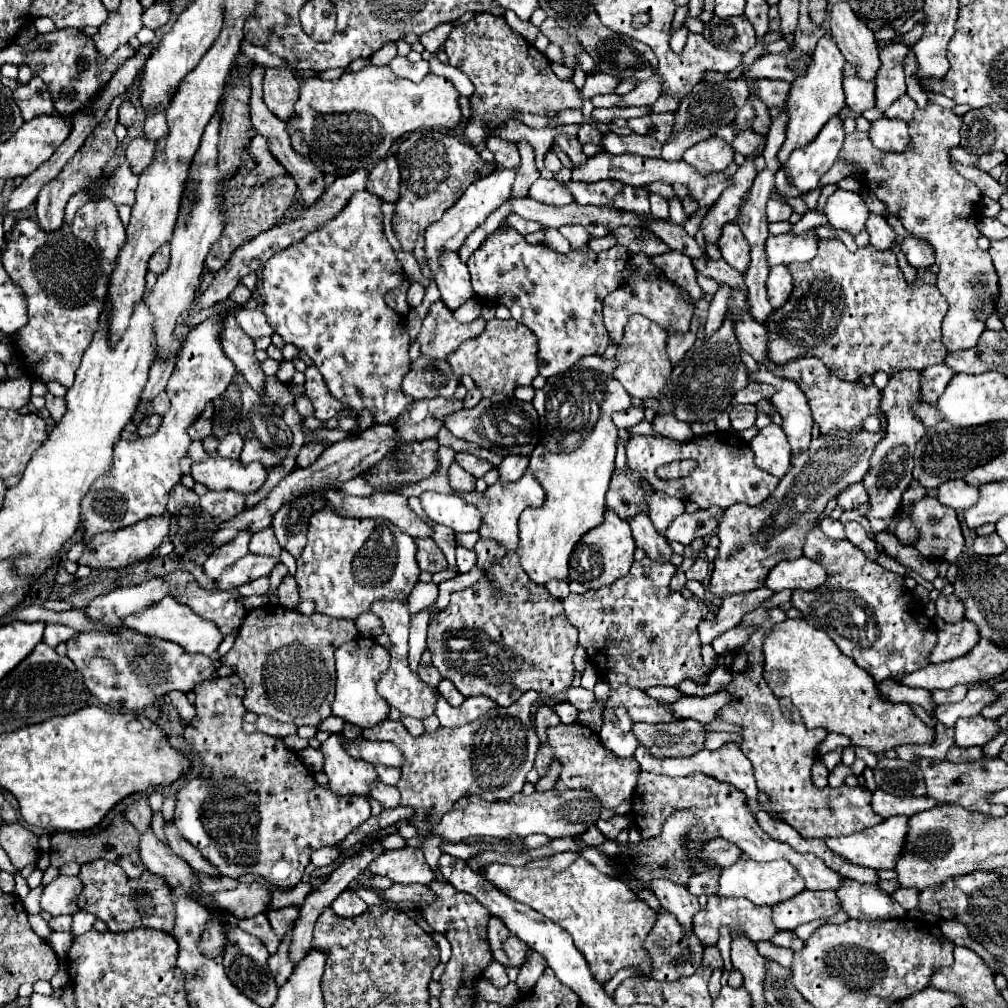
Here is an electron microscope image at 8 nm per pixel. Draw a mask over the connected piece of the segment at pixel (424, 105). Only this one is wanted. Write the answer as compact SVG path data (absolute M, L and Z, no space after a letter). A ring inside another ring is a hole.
M368 64L360 72L344 72L338 80L326 82L306 78L300 84L300 98L294 116L286 122L290 134L302 132L310 152L322 162L334 164L342 174L358 168L370 170L386 158L390 146L414 130L450 130L460 124L458 90L442 76L428 74L420 84L398 78L386 66Z

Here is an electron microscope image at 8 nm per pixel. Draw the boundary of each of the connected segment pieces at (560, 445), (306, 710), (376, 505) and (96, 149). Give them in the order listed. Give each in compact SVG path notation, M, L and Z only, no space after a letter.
M586 356L580 362L576 362L570 370L548 378L546 386L542 390L536 390L532 398L532 406L536 408L542 422L542 434L538 446L530 456L528 472L532 472L544 488L546 502L540 508L528 508L522 512L518 520L520 544L516 552L520 556L524 572L536 584L546 584L552 578L566 580L568 558L574 544L580 540L582 534L604 522L606 492L610 488L610 478L614 474L614 456L618 444L618 428L612 422L612 414L618 410L628 410L632 406L632 398L614 378L614 370L616 358L608 360L604 356Z
M266 604L246 614L232 650L220 662L242 678L246 686L242 704L248 712L296 726L318 726L332 714L334 652L356 636L354 620L328 618L320 612L302 616L284 606Z
M324 490L320 492L328 498L328 504L336 508L342 516L352 518L384 518L398 526L412 538L428 538L432 536L432 528L422 522L408 506L408 498L392 492L378 492L368 498L348 496L342 490Z
M128 88L124 94L120 94L120 96L116 96L116 98L112 100L112 104L110 104L110 108L108 108L104 120L94 128L92 138L88 138L88 142L84 142L84 146L76 152L76 156L64 166L64 170L60 172L60 176L54 178L50 184L46 184L46 186L40 190L38 200L36 200L36 212L38 212L38 222L40 222L42 228L46 228L46 230L56 230L56 228L60 228L62 222L64 222L64 208L66 208L70 196L76 194L76 192L80 192L80 190L88 188L88 186L92 186L97 180L100 180L104 166L106 166L108 160L114 156L114 150L116 150L116 146L118 146L118 140L116 140L116 136L114 136L114 126L118 124L118 108L120 108L120 102L130 100L132 94L134 94L134 90Z

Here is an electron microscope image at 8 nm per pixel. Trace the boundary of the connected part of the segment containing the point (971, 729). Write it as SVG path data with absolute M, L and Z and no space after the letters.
M974 716L974 718L960 718L954 724L956 732L956 746L968 748L968 746L984 746L998 734L998 722L988 720L984 716Z

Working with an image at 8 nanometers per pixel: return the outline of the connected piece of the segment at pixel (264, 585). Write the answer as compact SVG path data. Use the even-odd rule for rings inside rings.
M262 576L260 580L242 584L242 586L238 588L238 592L240 592L242 596L262 596L262 594L268 594L268 588L270 588L270 578L268 578L268 576Z

